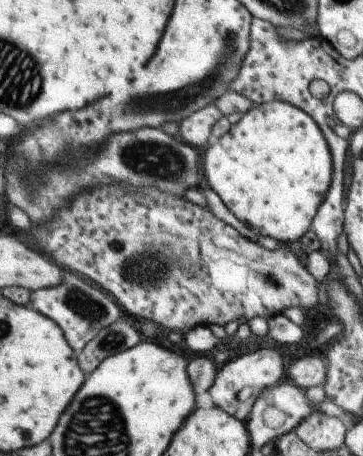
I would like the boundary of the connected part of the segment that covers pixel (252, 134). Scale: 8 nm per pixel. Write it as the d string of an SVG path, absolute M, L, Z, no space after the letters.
M270 101L260 103L259 105L252 105L250 110L247 110L244 115L234 125L230 125L228 132L221 136L215 143L207 144L207 146L200 151L201 154L201 173L203 174L204 185L210 190L214 190L218 194L218 198L222 200L222 204L242 222L246 224L252 232L260 234L260 236L270 236L276 238L282 245L288 242L296 242L308 232L311 226L312 219L317 211L317 206L324 200L325 194L328 192L331 176L333 173L333 160L330 154L329 146L322 131L318 125L306 114L303 110L292 106L291 104L282 101Z

